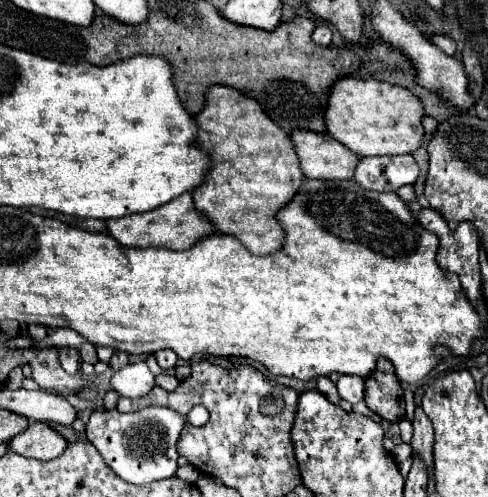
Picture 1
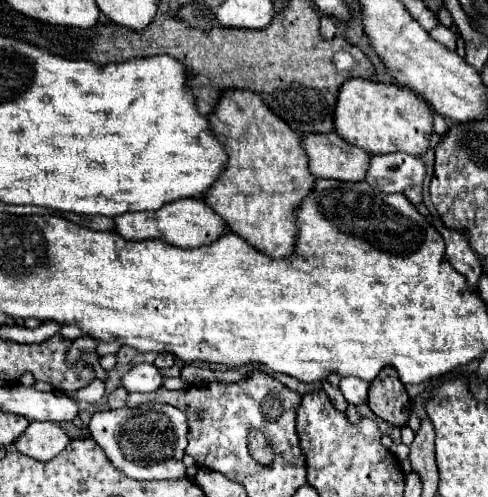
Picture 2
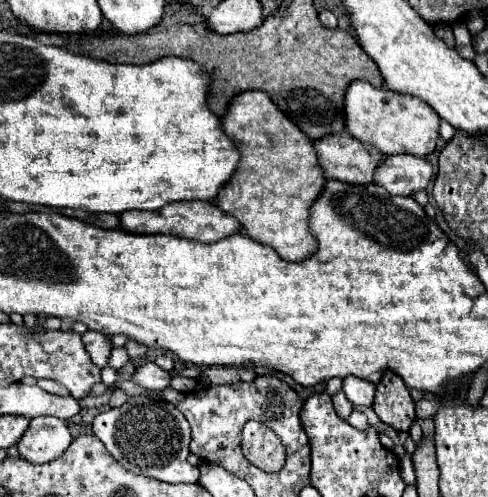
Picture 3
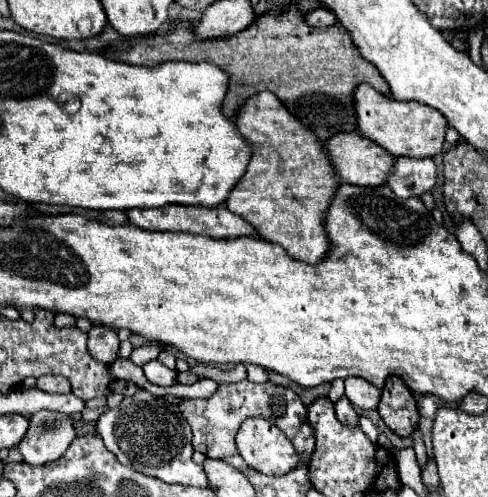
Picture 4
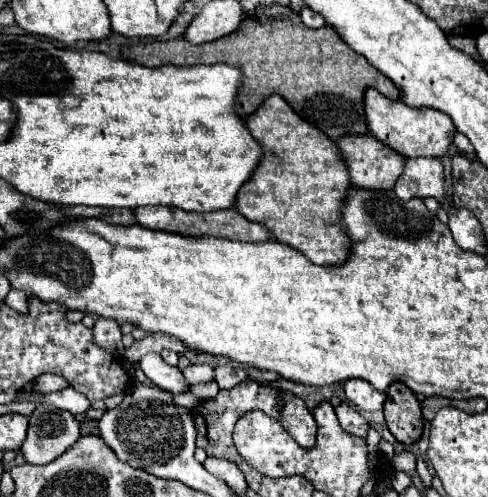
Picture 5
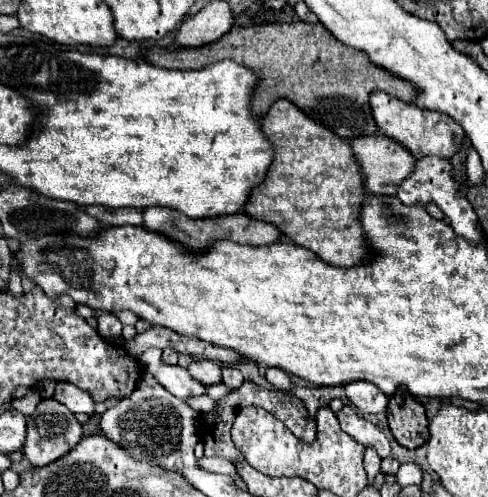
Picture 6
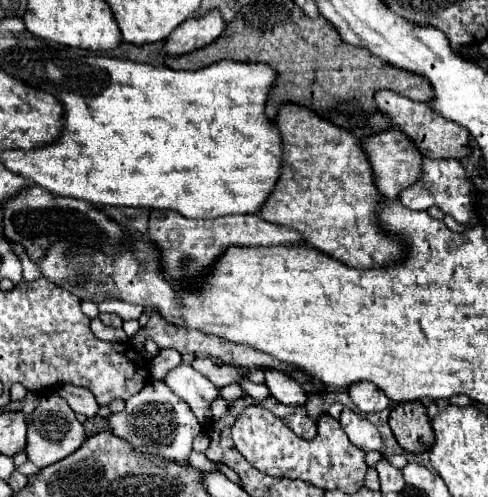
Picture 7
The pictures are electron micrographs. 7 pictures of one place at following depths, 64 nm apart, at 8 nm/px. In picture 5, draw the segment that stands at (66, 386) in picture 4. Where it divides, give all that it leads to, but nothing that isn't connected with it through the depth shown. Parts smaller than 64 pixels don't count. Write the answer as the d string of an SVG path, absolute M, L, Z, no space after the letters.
M48 373L41 375L35 380L33 391L48 394L63 390L69 386L68 381L62 376Z

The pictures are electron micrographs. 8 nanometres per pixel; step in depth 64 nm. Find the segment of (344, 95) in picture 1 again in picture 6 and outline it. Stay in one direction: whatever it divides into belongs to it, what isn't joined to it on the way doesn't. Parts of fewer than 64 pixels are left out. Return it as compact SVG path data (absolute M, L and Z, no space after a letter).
M372 92L370 108L372 108L374 122L378 126L378 132L382 136L388 136L390 140L396 140L398 144L404 144L404 148L408 148L408 152L412 152L412 156L416 158L424 158L424 156L450 158L464 142L464 130L456 122L452 122L450 116L418 108L404 100L392 98L386 92Z

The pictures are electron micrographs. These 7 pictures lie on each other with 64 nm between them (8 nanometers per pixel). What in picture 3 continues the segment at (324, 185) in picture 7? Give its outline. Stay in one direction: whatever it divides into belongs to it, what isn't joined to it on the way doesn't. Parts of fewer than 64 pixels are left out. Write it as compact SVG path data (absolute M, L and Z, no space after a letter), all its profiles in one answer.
M248 90L248 92L236 94L228 104L226 114L222 116L222 128L224 128L226 136L238 148L240 164L236 166L232 180L228 180L228 184L224 184L224 188L220 188L218 196L214 198L214 204L222 212L234 216L240 222L242 234L250 236L252 240L256 240L260 244L274 248L280 258L292 260L292 262L304 260L316 248L316 240L308 232L308 210L324 186L324 176L318 168L318 160L312 150L312 140L308 136L304 136L296 128L296 124L292 124L272 104L268 94L264 96L264 92L260 92L260 90Z

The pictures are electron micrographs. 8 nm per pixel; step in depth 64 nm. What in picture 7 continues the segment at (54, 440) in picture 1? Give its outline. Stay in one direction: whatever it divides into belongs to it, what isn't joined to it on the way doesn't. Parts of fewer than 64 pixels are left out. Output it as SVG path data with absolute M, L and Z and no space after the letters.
M56 392L42 394L38 408L28 418L28 444L26 444L28 460L38 468L46 468L78 450L84 438L86 438L84 426L76 420L76 414L70 410L70 406Z

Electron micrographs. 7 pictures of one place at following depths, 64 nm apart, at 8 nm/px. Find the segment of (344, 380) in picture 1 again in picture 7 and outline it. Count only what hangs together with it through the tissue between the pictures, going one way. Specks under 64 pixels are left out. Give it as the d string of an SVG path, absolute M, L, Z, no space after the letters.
M372 382L352 384L348 388L348 396L358 406L358 410L364 414L374 414L374 412L380 412L380 410L390 406L388 396L380 388L376 388Z

